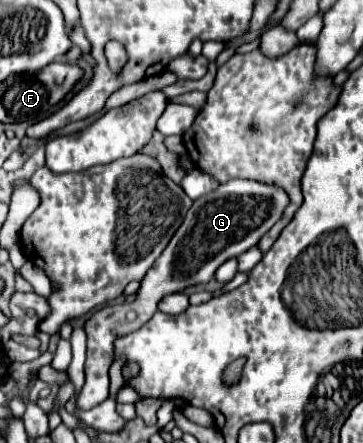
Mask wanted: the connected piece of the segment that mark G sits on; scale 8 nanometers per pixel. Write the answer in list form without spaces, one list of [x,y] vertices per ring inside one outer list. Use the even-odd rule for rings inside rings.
[[[232,179],[224,185],[218,185],[216,191],[206,193],[206,197],[196,199],[162,255],[154,261],[152,269],[140,281],[136,299],[132,303],[102,307],[84,323],[84,331],[88,337],[86,383],[76,399],[76,409],[86,411],[108,399],[108,369],[112,365],[116,337],[128,335],[150,321],[152,315],[158,311],[158,303],[162,297],[184,291],[192,285],[208,283],[214,277],[214,271],[224,261],[238,257],[240,253],[254,247],[260,237],[282,217],[286,205],[288,195],[280,187],[248,179]]]

